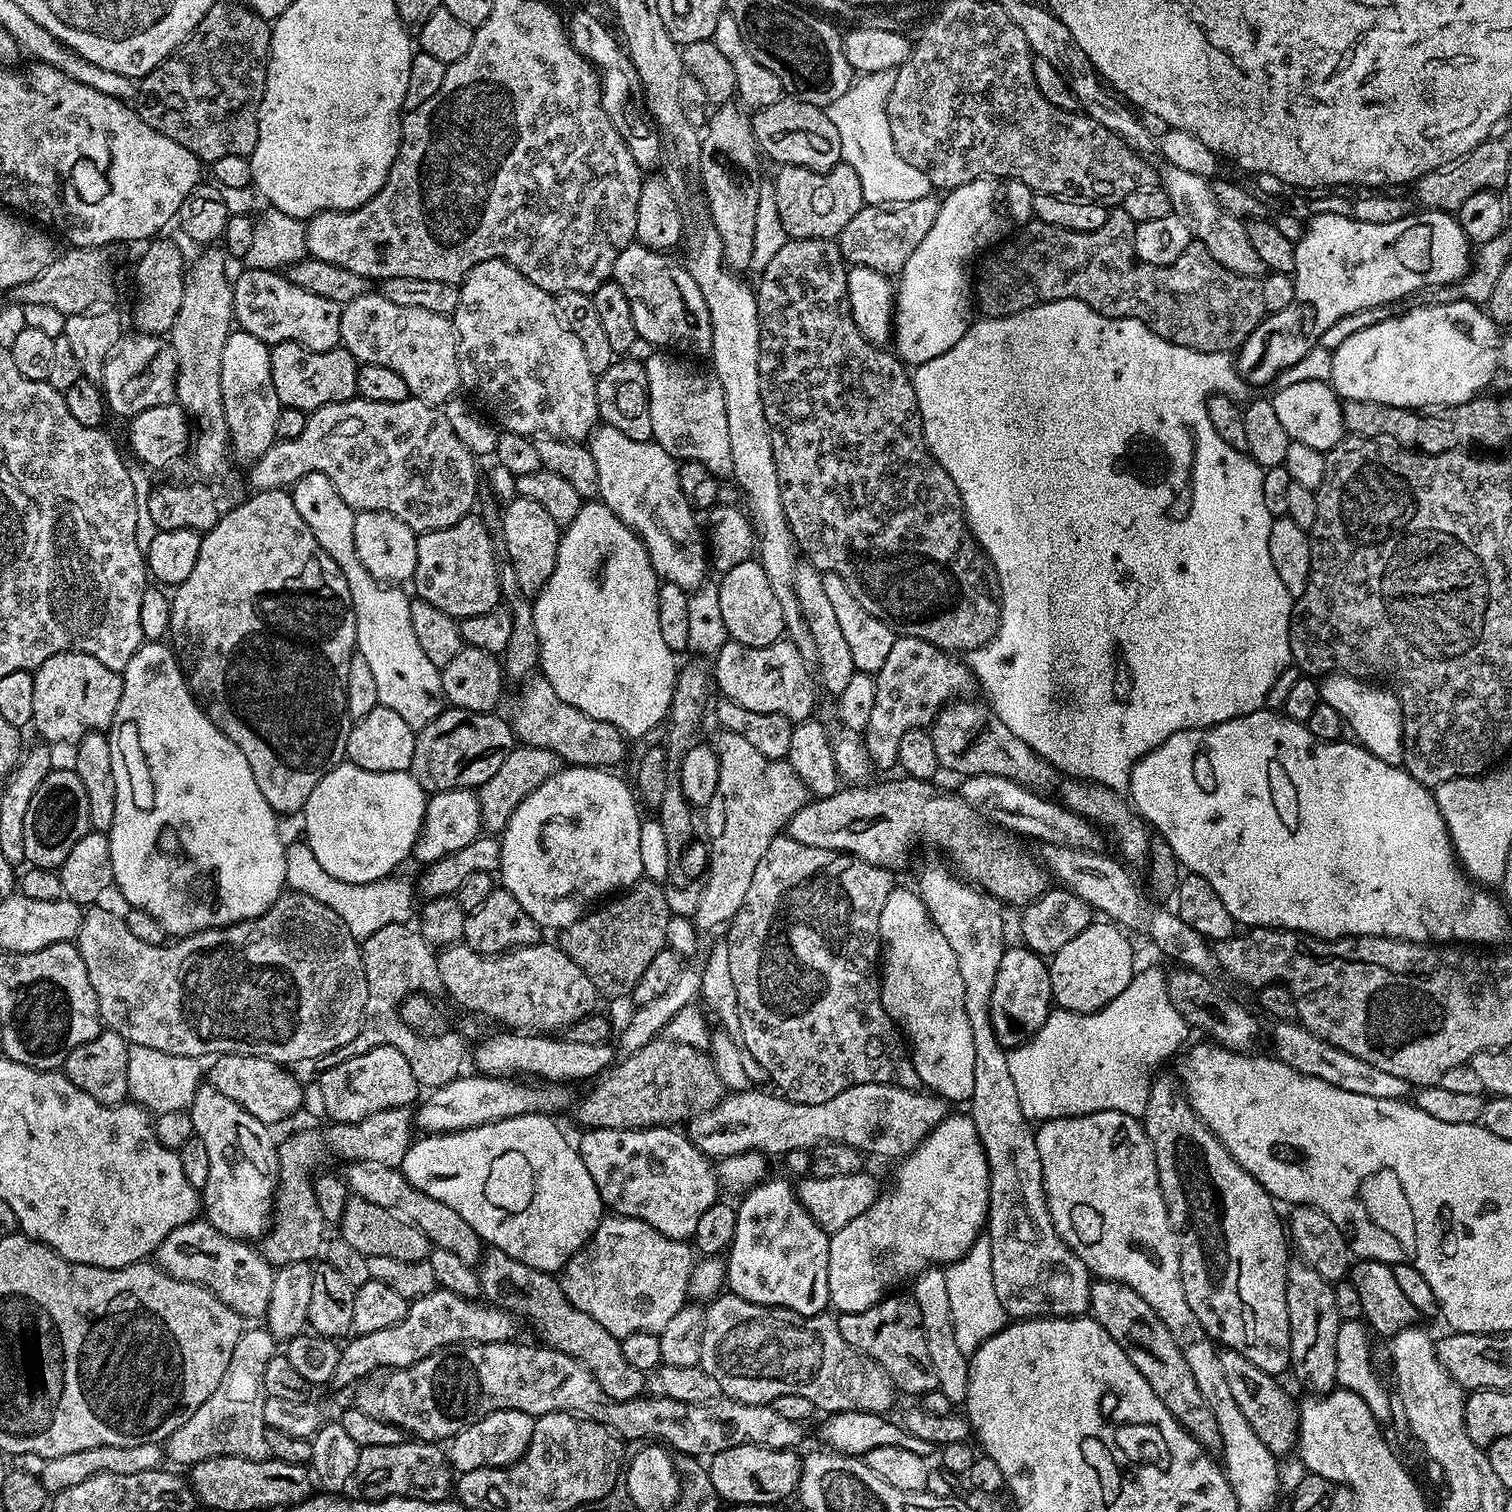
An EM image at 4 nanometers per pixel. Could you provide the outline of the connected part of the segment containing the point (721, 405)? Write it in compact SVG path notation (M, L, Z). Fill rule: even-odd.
M653 351L649 360L643 361L650 390L650 436L655 443L660 444L673 459L683 462L686 460L702 462L707 469L714 473L717 479L728 480L734 478L733 455L730 454L729 426L726 421L725 391L718 382L715 373L705 370L696 370L695 361L682 361L677 355Z

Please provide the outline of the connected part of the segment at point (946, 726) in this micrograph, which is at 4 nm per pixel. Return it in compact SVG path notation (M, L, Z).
M960 698L955 702L949 702L941 708L936 719L930 725L930 731L934 738L934 751L938 754L938 762L941 769L946 773L957 772L957 777L965 776L1005 776L1010 778L1016 784L1023 784L1025 788L1033 790L1044 790L1040 788L1048 788L1058 779L1058 773L1048 761L1035 752L1033 748L1028 748L1026 742L1022 742L1022 738L1018 738L1014 734L1014 730L1010 730L1010 726L1006 726L1006 722L1002 722L992 713L991 707L985 703L979 702L975 704L975 699Z

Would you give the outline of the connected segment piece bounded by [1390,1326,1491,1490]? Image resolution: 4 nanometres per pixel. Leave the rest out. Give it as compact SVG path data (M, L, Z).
M1409 1326L1402 1330L1397 1336L1391 1337L1392 1344L1392 1372L1396 1375L1396 1392L1398 1397L1398 1408L1404 1411L1408 1419L1408 1428L1418 1443L1424 1444L1424 1456L1429 1460L1438 1462L1444 1471L1444 1484L1446 1490L1480 1490L1480 1482L1490 1482L1490 1462L1485 1449L1474 1446L1470 1442L1470 1434L1466 1434L1464 1425L1464 1401L1466 1399L1465 1389L1461 1388L1450 1374L1438 1362L1436 1357L1436 1346L1433 1337L1428 1337L1420 1329L1420 1326Z

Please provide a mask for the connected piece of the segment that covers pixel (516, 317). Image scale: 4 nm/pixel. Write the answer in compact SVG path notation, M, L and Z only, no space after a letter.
M487 260L478 266L474 266L474 270L470 270L470 274L464 276L462 283L459 285L459 290L458 306L450 319L452 329L456 332L456 353L458 354L458 366L460 367L460 383L465 389L469 388L480 399L481 405L479 404L479 407L505 432L517 432L523 436L532 436L538 432L545 432L563 440L587 441L600 420L598 398L596 397L597 376L592 373L589 364L586 362L586 353L582 351L582 342L578 342L578 337L564 325L560 313L556 311L553 293L534 286L534 282L527 280L507 260Z

